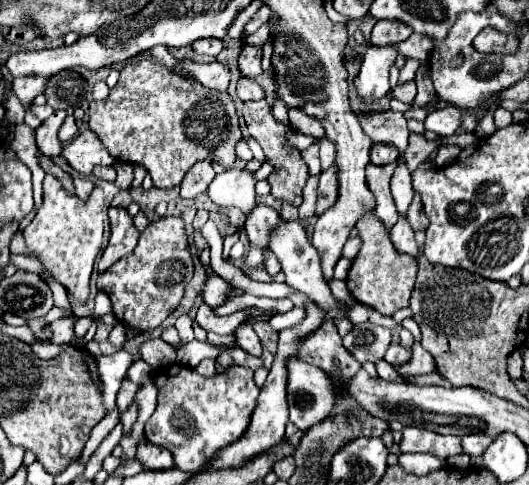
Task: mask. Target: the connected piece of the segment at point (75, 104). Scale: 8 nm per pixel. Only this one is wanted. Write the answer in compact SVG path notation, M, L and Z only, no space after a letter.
M64 70L48 78L44 96L52 108L82 108L88 100L88 84L78 72Z

